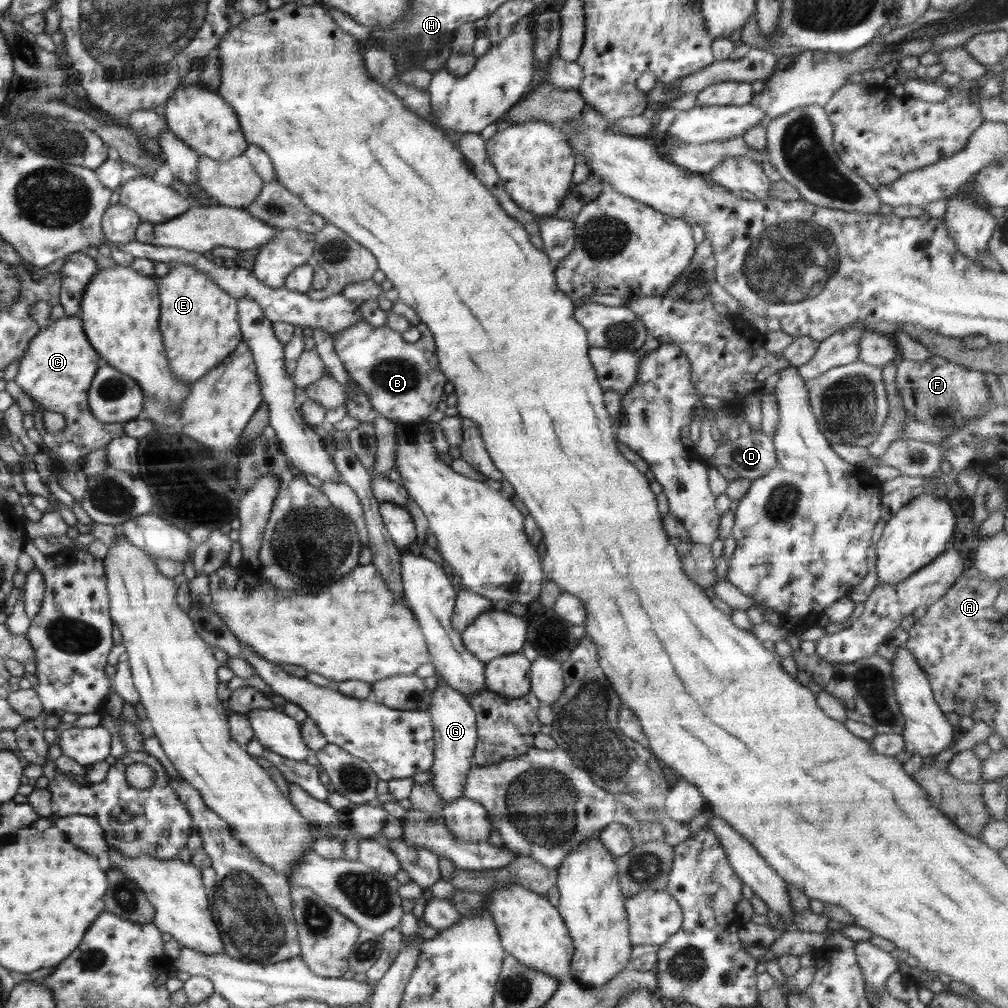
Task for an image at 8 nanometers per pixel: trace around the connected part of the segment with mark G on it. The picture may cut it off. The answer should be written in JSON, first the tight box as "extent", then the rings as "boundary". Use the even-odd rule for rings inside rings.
{"extent":[430,675,477,806],"boundary":[[[437,675],[438,685],[432,693],[432,703],[430,703],[430,716],[434,725],[434,762],[430,771],[433,773],[430,783],[434,785],[434,791],[442,797],[444,806],[450,802],[460,799],[462,789],[466,783],[468,769],[474,764],[475,746],[477,743],[477,724],[475,712],[468,698],[461,692],[454,690],[442,675]]]}

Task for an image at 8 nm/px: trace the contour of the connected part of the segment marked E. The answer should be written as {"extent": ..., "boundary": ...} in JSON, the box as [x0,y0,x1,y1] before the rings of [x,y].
{"extent":[157,263,243,384],"boundary":[[[186,263],[170,268],[168,273],[164,277],[157,278],[157,281],[159,284],[159,298],[161,300],[159,329],[163,337],[163,344],[167,353],[168,363],[171,365],[173,374],[175,374],[175,376],[177,376],[181,382],[192,384],[196,380],[199,380],[202,376],[205,376],[210,370],[213,370],[218,364],[221,364],[221,362],[224,361],[224,358],[227,358],[243,341],[237,319],[237,299],[230,296],[227,293],[227,290],[218,287],[218,285],[214,283],[214,280],[210,279],[210,277],[208,277],[204,271],[200,271],[200,269],[196,269],[192,267],[192,265],[188,265]]]}

